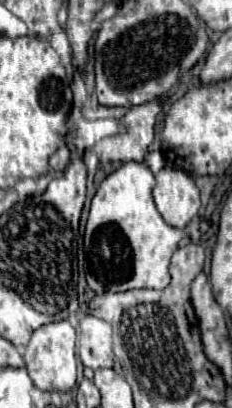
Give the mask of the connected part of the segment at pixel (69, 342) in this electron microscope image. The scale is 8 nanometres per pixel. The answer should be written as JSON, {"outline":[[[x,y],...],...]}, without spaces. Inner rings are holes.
{"outline":[[[69,320],[51,322],[37,328],[25,346],[25,366],[29,370],[31,380],[41,390],[57,390],[67,392],[77,384],[77,360],[75,360],[75,328]]]}

